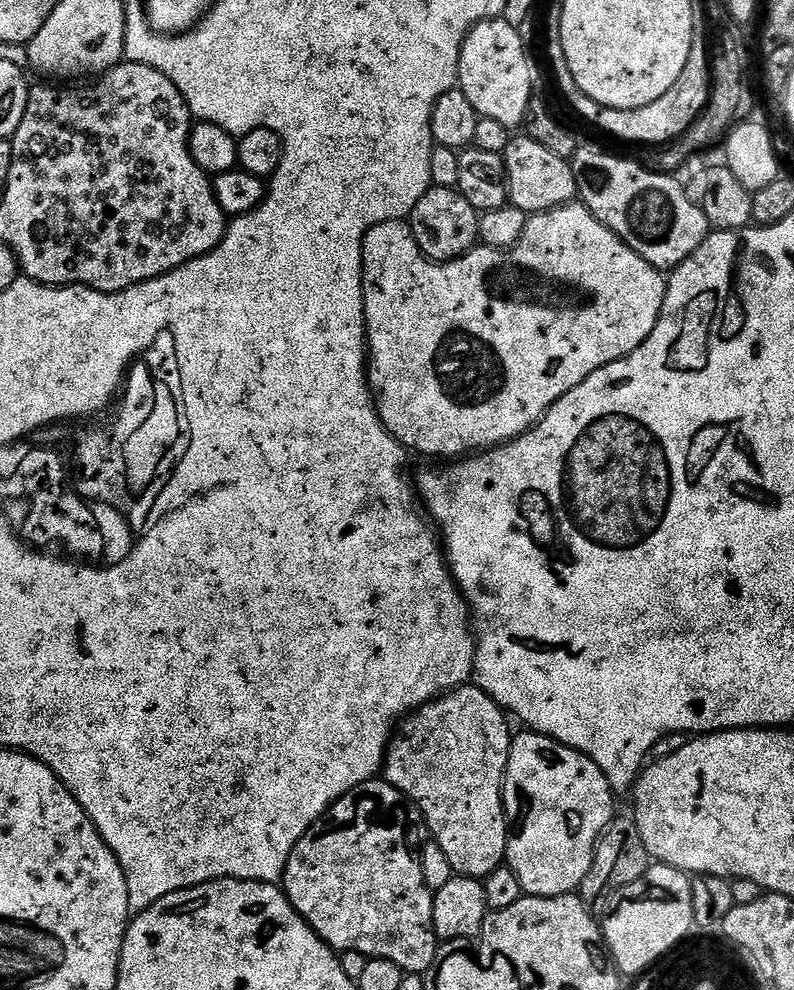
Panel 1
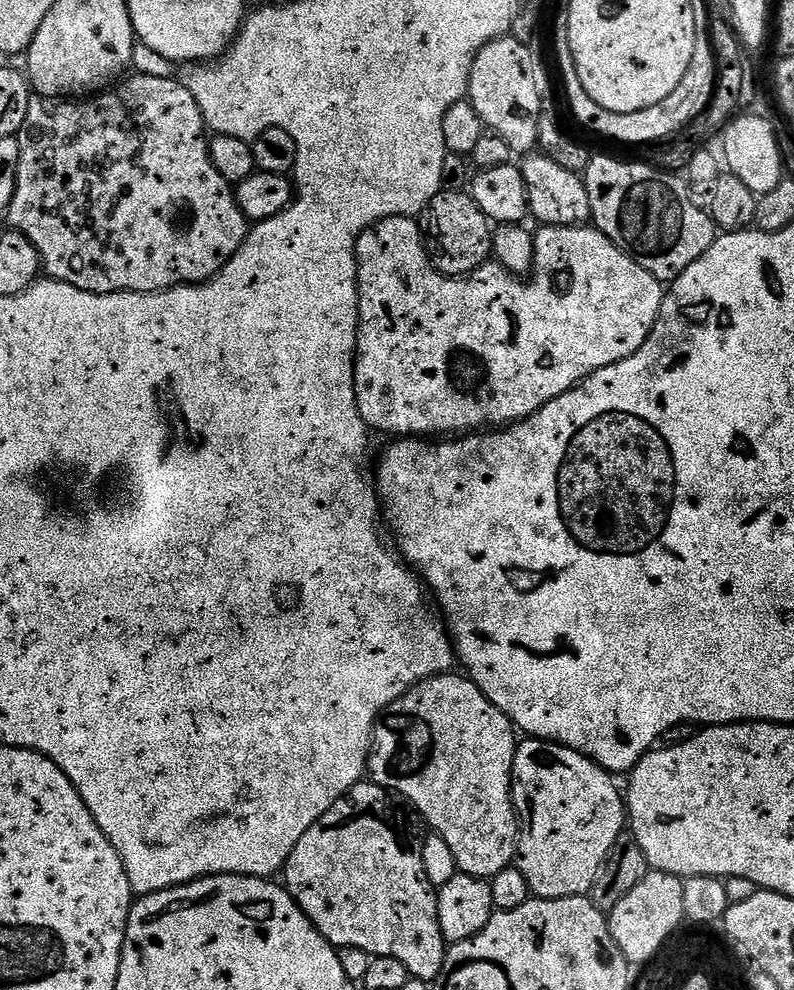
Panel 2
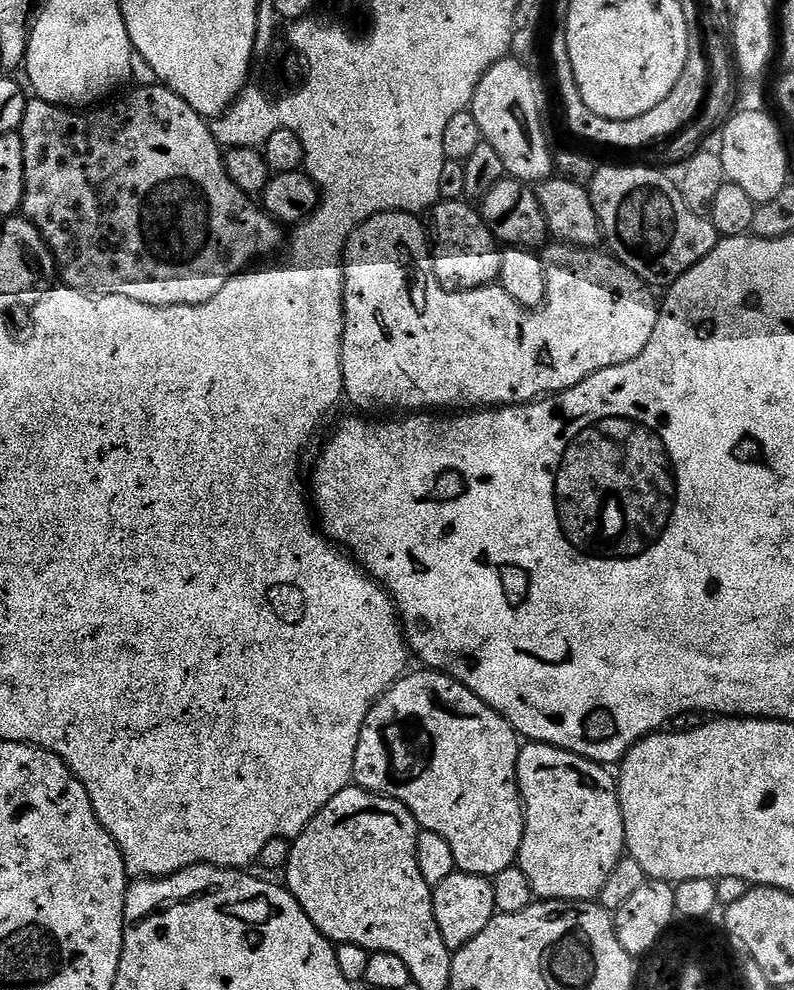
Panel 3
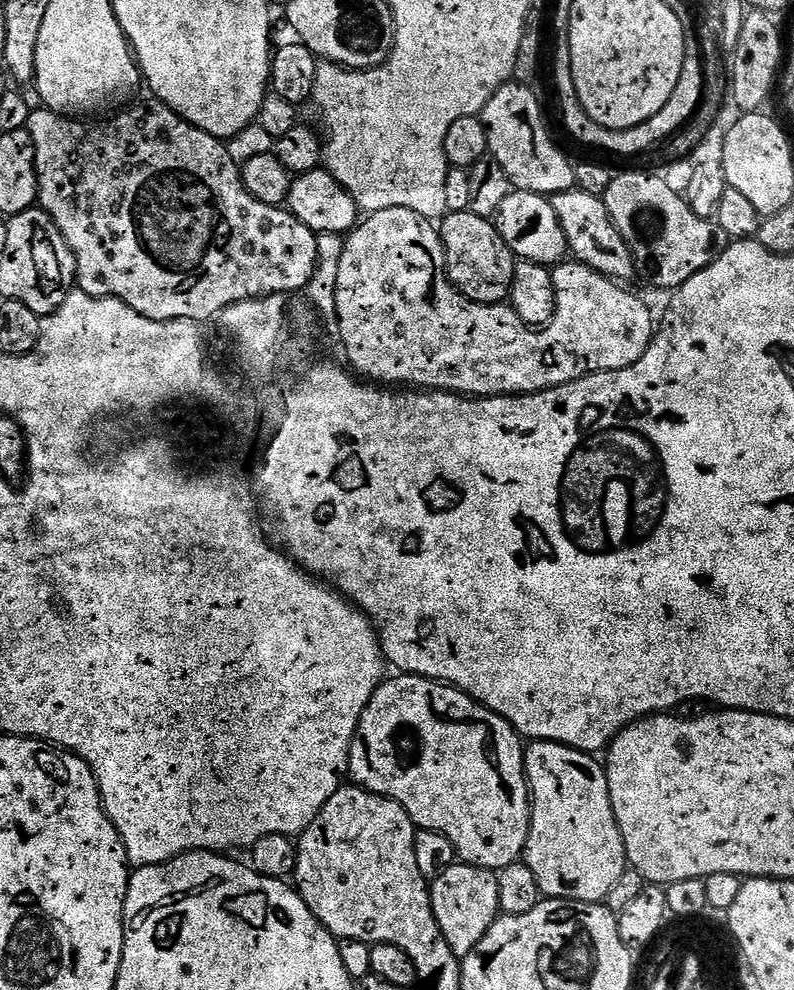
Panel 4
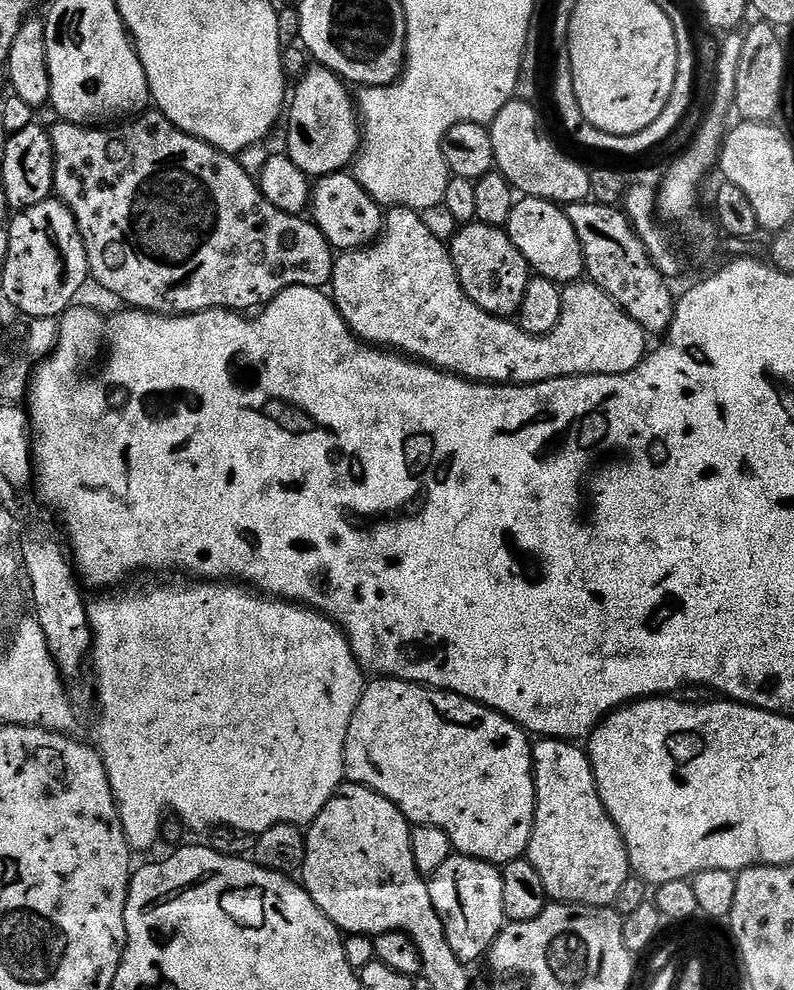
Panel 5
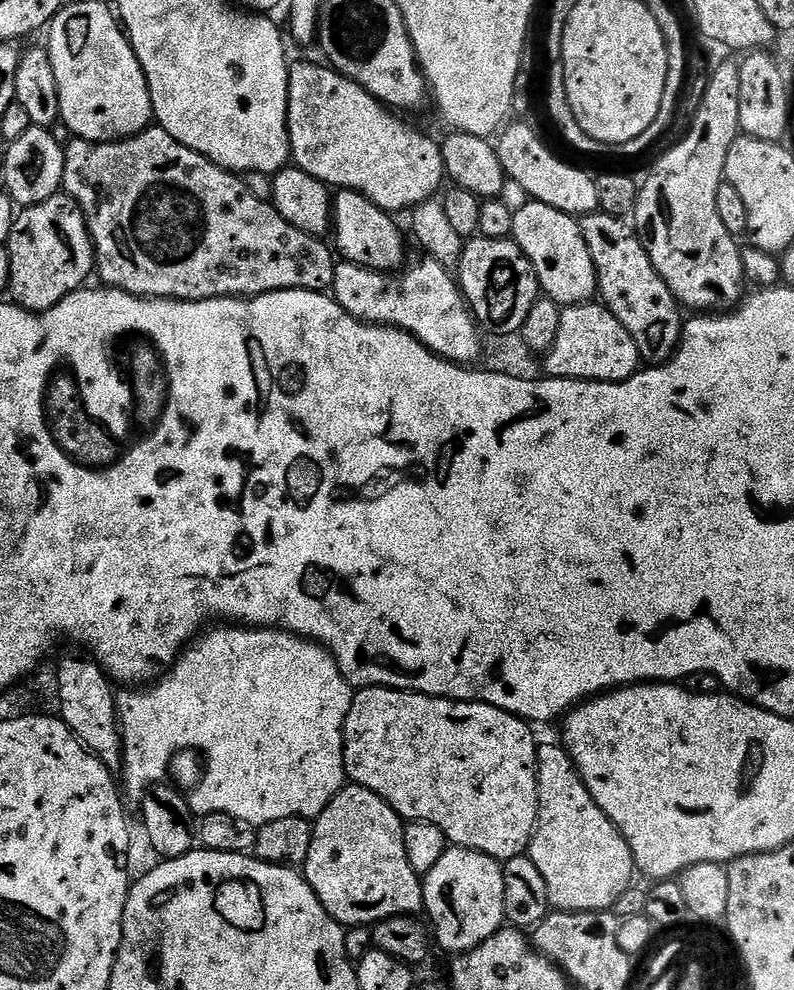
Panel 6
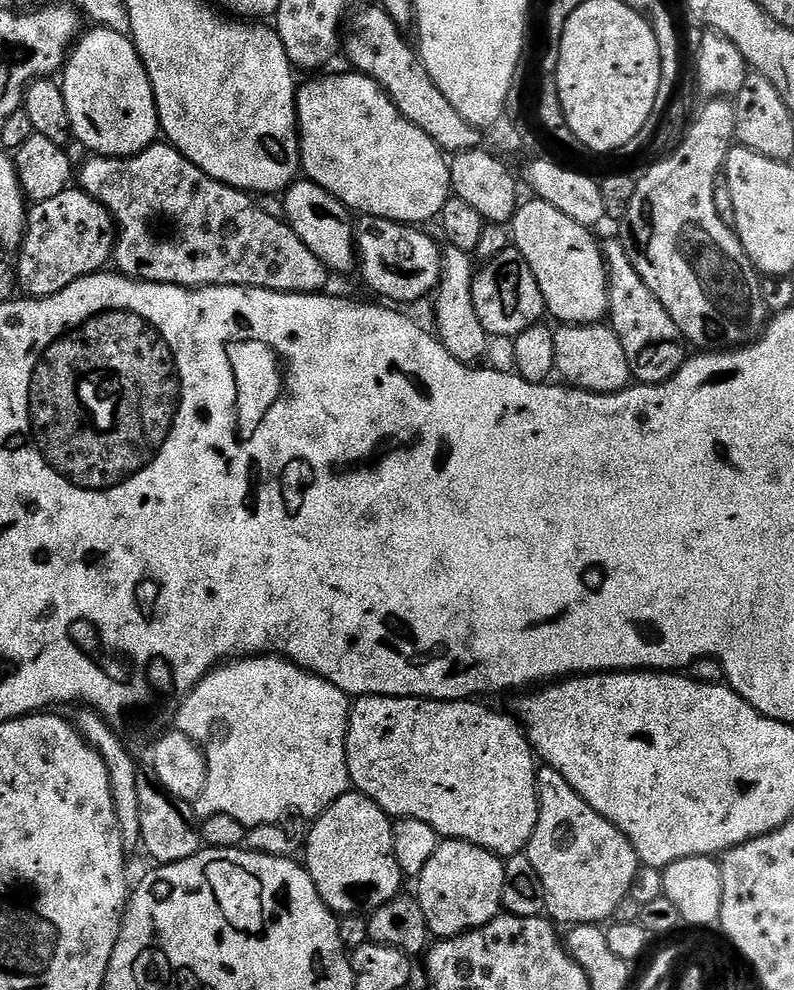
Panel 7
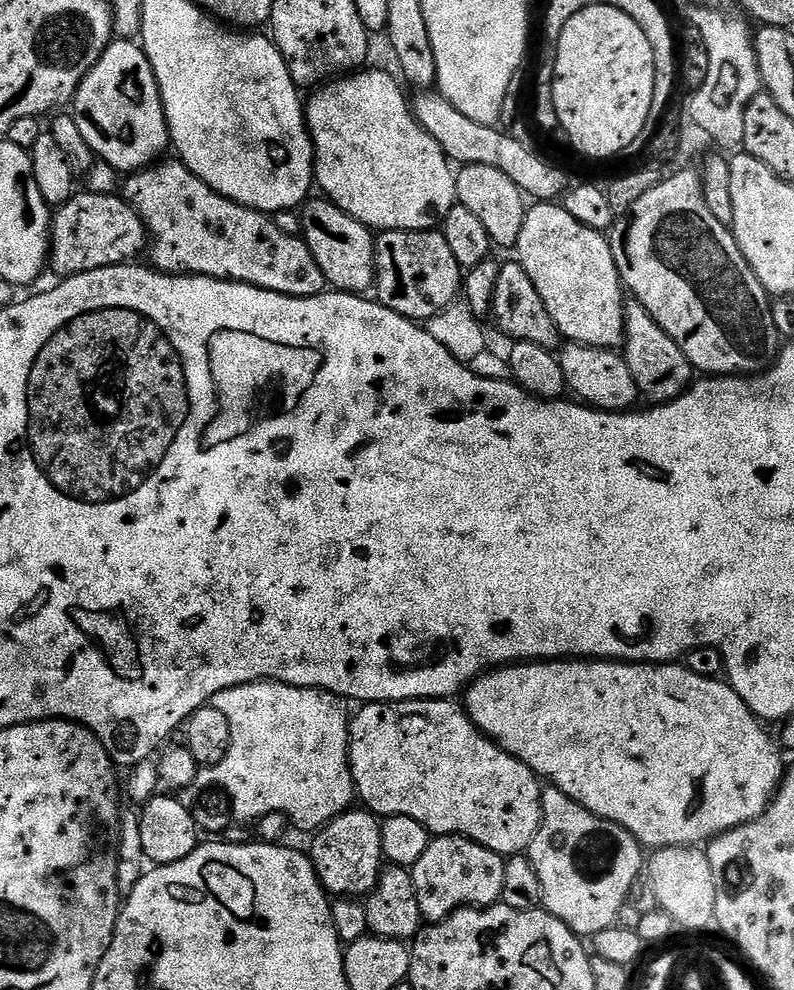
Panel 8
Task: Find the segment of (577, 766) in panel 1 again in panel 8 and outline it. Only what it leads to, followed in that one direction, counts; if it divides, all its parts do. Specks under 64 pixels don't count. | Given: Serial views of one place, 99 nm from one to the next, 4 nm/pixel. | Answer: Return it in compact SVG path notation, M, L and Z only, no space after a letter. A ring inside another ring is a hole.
M551 786L545 787L540 793L540 815L540 829L538 834L534 834L534 842L530 842L526 855L538 874L538 882L542 882L543 907L554 914L554 918L566 922L566 926L570 926L577 936L594 937L598 930L606 930L615 924L618 910L629 903L631 896L628 895L640 876L640 868L642 872L646 864L642 846L621 824L596 816L562 794L562 790Z

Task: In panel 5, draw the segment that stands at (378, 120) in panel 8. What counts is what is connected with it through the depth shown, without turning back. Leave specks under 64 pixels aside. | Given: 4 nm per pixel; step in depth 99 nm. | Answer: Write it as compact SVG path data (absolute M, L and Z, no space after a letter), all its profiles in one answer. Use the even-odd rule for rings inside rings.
M312 66L312 69L304 76L304 81L296 88L296 100L300 104L340 104L340 120L330 113L324 112L319 116L316 112L304 112L301 116L292 116L288 120L288 148L286 155L309 177L319 178L328 176L331 172L341 171L342 166L348 166L355 161L356 154L360 150L362 129L358 123L358 110L354 100L348 97L349 85L341 80L335 72L328 68Z

